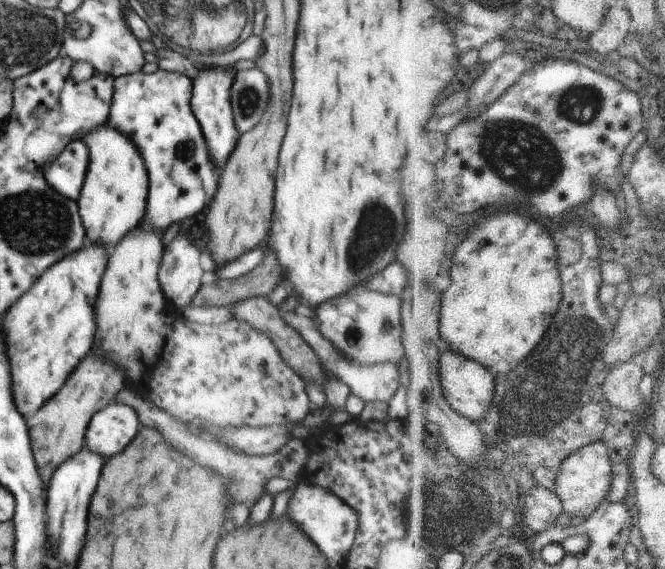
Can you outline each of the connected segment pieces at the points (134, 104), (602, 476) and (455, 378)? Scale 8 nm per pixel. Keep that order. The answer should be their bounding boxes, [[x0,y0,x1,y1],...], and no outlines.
[[107,68,220,230],[555,440,614,523],[440,344,497,423]]

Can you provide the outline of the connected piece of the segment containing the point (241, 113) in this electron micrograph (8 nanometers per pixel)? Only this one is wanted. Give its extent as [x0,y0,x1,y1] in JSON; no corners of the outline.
[231,68,268,134]

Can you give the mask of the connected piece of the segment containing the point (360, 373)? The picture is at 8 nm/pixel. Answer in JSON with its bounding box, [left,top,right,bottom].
[284,312,404,402]

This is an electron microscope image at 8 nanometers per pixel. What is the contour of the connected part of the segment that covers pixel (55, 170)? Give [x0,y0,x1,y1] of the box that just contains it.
[46,139,89,198]

